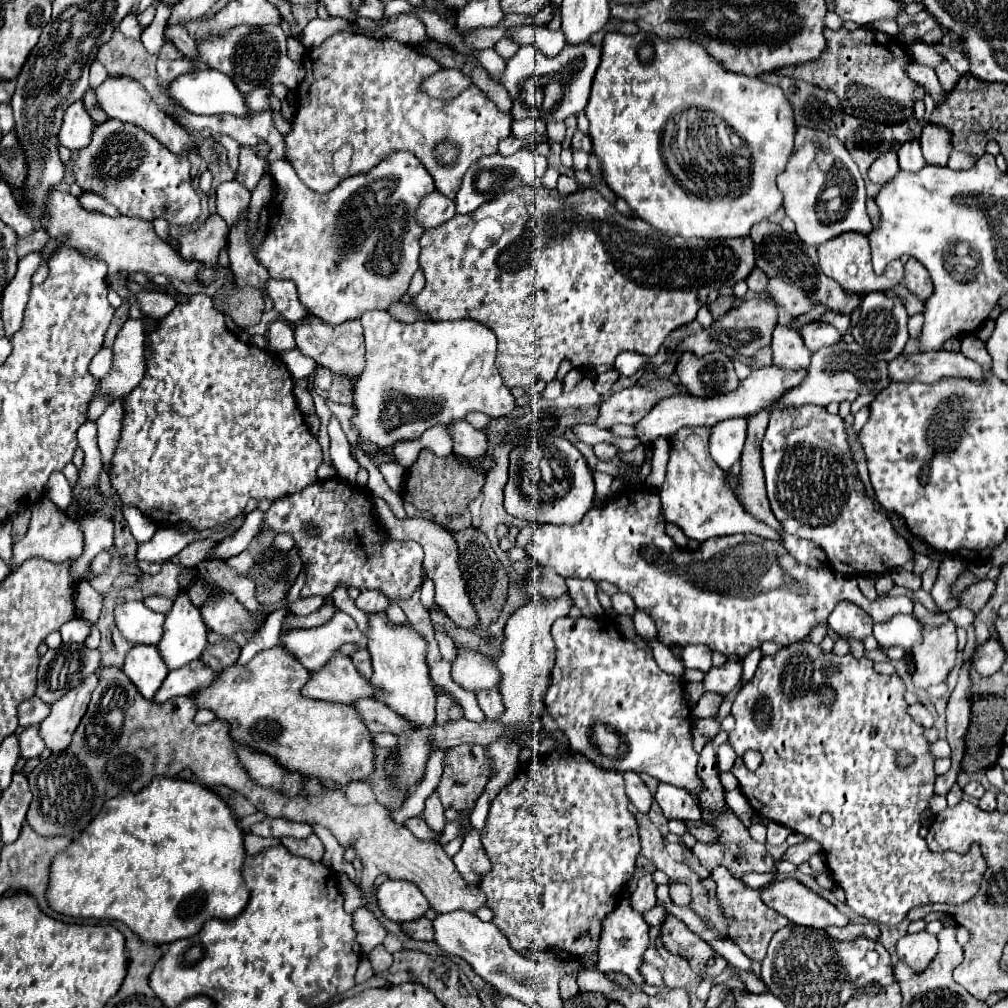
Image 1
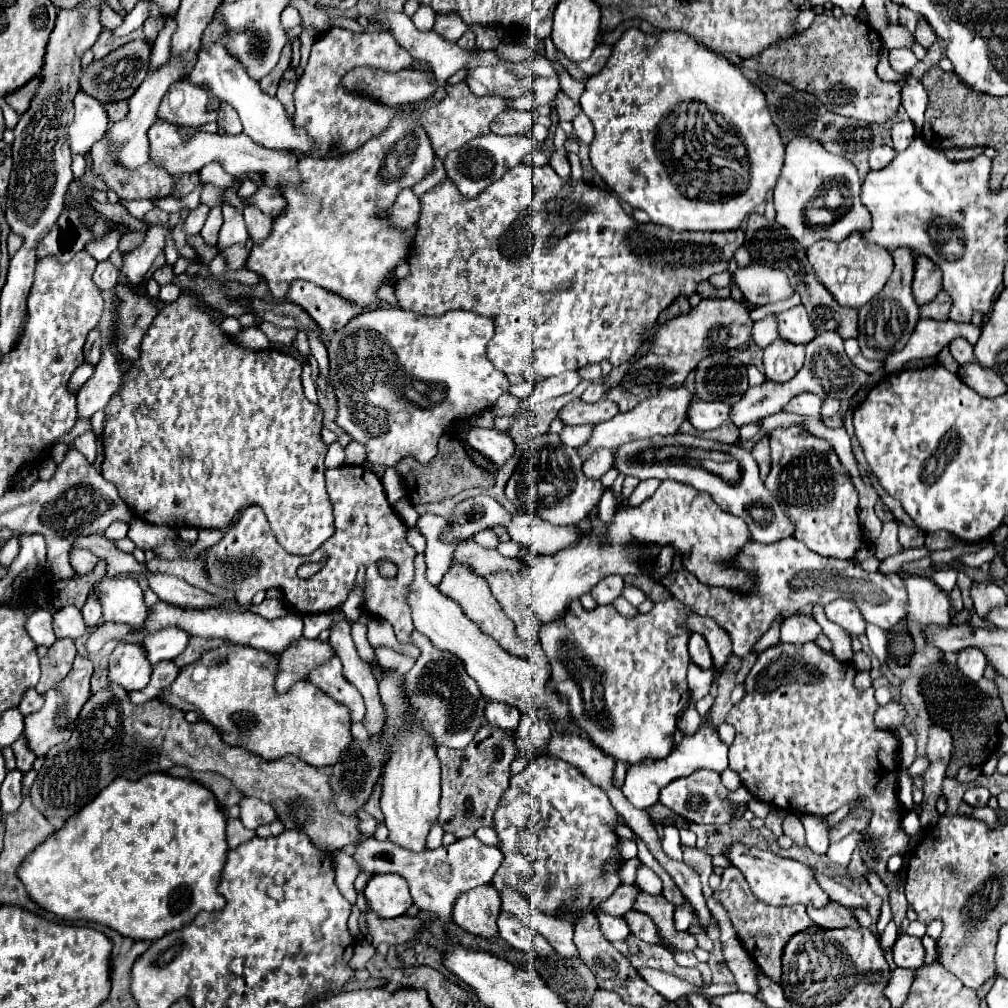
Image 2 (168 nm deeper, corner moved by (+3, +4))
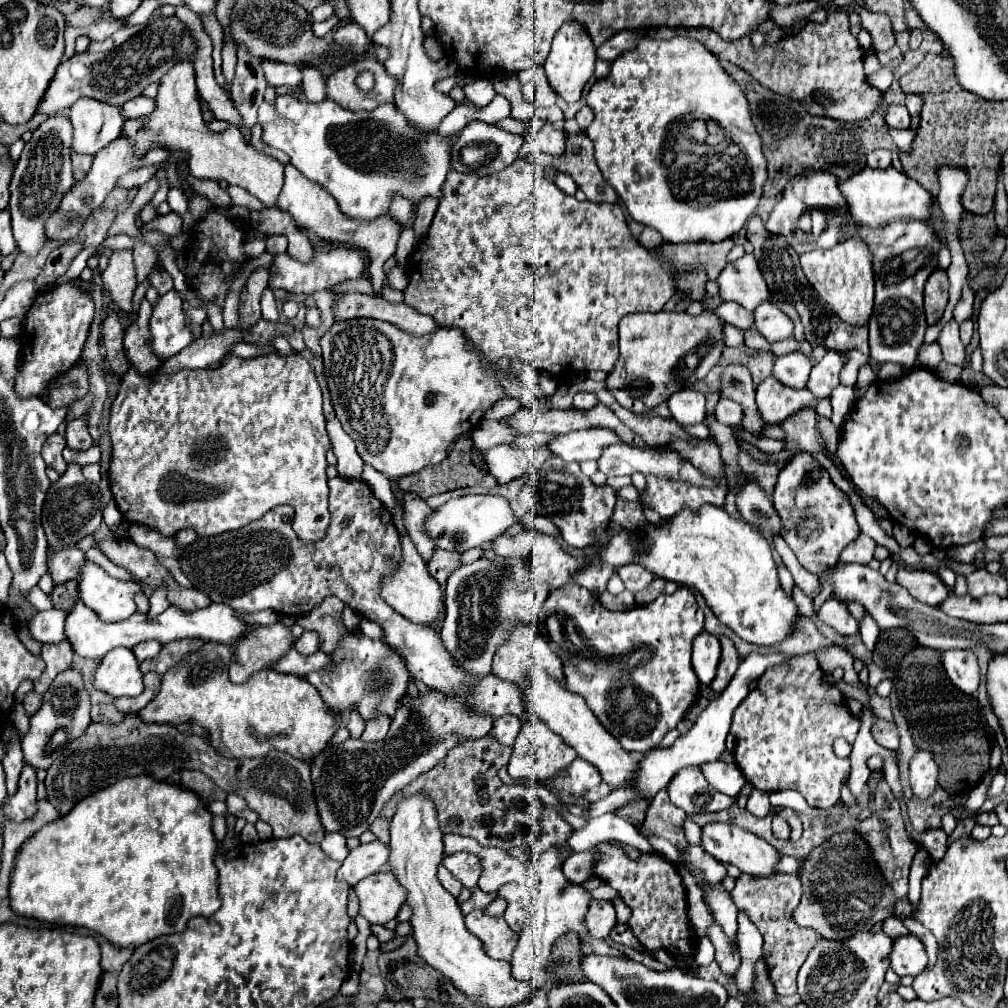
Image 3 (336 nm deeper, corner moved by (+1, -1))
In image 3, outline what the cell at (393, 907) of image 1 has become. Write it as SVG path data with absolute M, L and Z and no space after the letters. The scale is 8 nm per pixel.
M392 873L370 875L354 891L360 899L360 915L374 925L386 925L396 919L400 907L406 903L406 889L402 889Z

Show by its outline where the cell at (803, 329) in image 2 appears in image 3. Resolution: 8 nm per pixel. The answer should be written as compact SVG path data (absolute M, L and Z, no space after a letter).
M768 301L758 305L754 311L756 317L756 329L760 335L764 335L770 343L772 341L784 341L794 333L794 323L790 317L786 317L780 309L770 305Z

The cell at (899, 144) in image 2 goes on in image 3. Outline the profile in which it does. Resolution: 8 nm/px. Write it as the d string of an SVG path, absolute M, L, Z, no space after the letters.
M892 105L886 113L886 121L890 127L894 129L908 129L910 127L910 115L908 115L908 109L904 105Z

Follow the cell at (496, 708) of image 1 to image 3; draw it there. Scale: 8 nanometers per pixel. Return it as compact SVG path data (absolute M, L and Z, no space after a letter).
M504 715L502 719L496 719L494 721L494 727L492 727L492 735L502 743L502 745L512 745L516 735L520 733L520 719L516 715Z

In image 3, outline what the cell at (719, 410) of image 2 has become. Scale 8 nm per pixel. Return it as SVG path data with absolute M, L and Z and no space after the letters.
M676 391L668 399L672 417L682 425L698 425L706 421L706 395L700 391Z

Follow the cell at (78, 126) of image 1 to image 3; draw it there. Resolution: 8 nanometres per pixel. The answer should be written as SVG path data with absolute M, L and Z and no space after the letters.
M78 99L70 109L70 121L74 125L72 149L76 153L96 155L102 147L114 141L124 127L124 117L118 107L96 99Z

